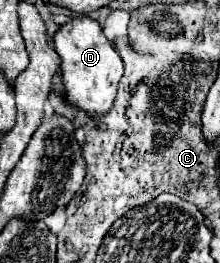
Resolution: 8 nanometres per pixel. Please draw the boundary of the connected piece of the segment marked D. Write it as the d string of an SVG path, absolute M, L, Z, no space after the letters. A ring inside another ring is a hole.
M75 17L61 25L61 29L53 37L53 45L57 55L61 57L61 77L65 85L65 97L75 105L85 109L91 117L97 113L107 113L113 105L117 83L123 75L123 61L115 51L113 43L105 37L103 27L87 17Z

